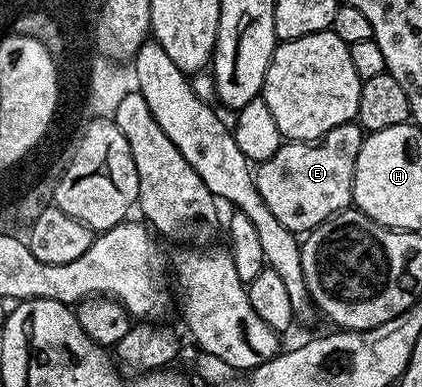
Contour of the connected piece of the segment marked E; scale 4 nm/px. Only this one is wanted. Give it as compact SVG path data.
M354 121L331 129L321 139L282 142L275 157L256 164L259 197L287 229L294 233L314 231L320 223L352 204L355 161L365 136L361 124Z

